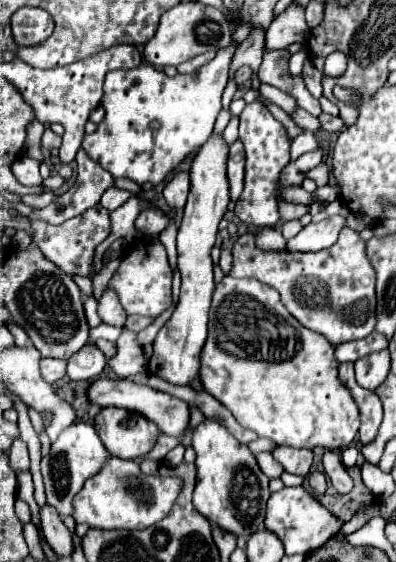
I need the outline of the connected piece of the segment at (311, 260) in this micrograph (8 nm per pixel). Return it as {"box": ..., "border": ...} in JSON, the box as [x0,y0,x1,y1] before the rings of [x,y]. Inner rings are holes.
{"box":[232,227,376,343],"border":[[[348,227],[342,229],[338,241],[316,253],[290,251],[260,251],[254,245],[254,235],[246,233],[232,249],[234,277],[254,277],[274,287],[282,303],[306,329],[322,333],[330,343],[346,343],[370,335],[376,327],[376,273],[366,255],[366,241]]]}

